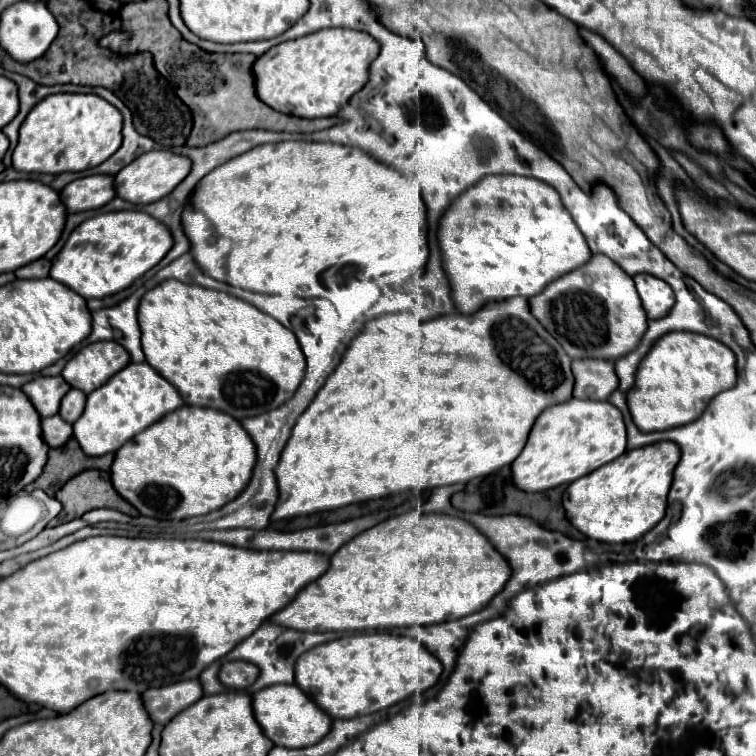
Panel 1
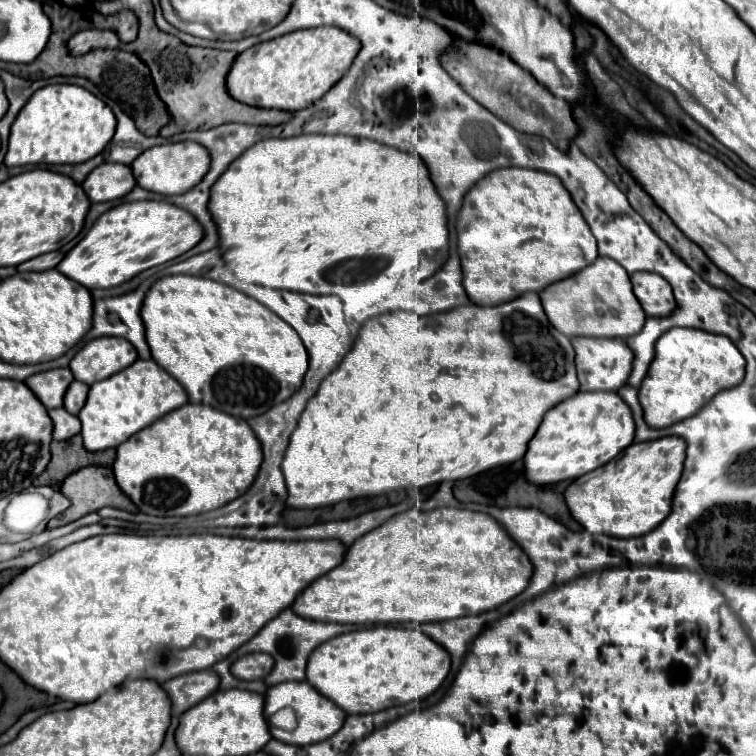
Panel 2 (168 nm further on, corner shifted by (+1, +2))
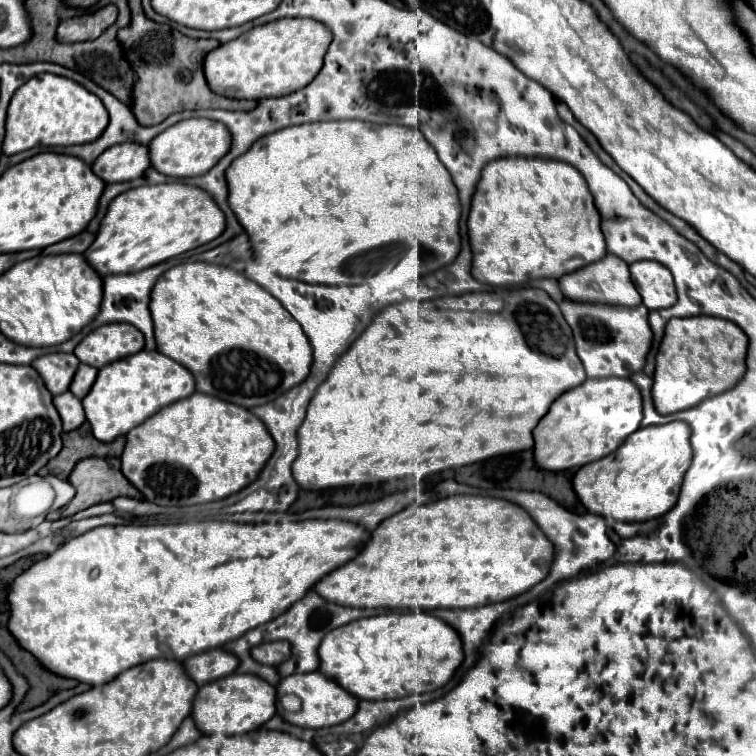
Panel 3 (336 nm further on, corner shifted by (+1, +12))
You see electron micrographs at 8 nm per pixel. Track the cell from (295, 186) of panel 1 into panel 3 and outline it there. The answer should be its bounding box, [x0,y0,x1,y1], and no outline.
[227,120,461,286]

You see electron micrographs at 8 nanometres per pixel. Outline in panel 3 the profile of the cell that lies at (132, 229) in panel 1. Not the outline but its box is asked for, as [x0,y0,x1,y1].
[85,182,225,276]

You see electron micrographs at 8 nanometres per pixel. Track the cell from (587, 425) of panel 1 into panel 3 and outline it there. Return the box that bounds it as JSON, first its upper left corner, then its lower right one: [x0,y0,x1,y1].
[535,380,643,470]

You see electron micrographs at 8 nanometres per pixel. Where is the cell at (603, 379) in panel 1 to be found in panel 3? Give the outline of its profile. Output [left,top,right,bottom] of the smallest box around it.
[559,300,653,378]

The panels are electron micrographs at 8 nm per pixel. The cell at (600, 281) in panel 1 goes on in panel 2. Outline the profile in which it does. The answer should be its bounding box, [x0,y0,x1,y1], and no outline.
[539,256,647,338]

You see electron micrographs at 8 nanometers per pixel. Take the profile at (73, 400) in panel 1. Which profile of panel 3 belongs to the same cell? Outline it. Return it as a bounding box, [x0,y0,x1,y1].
[69,364,97,398]

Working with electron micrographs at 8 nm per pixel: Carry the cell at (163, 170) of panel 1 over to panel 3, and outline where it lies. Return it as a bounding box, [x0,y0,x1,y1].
[151,118,231,178]

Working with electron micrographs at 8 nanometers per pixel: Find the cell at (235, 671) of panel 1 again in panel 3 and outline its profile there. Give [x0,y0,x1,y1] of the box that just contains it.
[253,640,289,664]

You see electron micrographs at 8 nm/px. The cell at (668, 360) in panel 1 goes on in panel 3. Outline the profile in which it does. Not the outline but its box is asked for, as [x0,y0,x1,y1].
[653,316,749,414]

